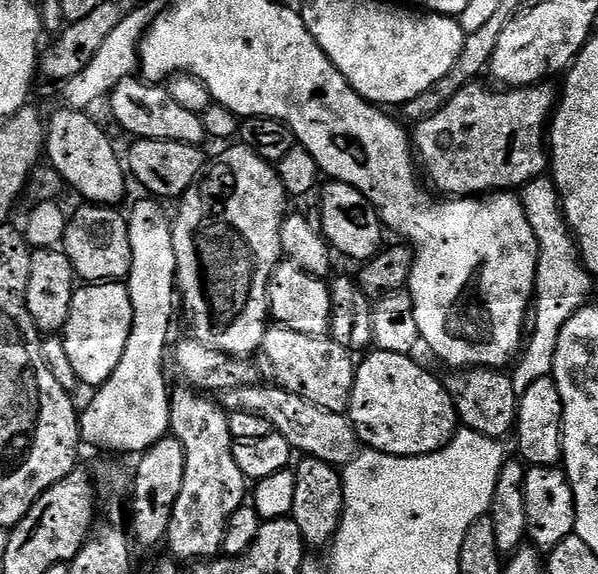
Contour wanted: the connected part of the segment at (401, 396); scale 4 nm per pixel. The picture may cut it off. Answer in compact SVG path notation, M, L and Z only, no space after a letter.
M375 350L358 361L349 419L356 434L359 435L360 445L390 456L424 456L441 450L455 437L460 419L444 381L440 377L438 380L433 373L426 372L417 361L411 359L415 358Z

